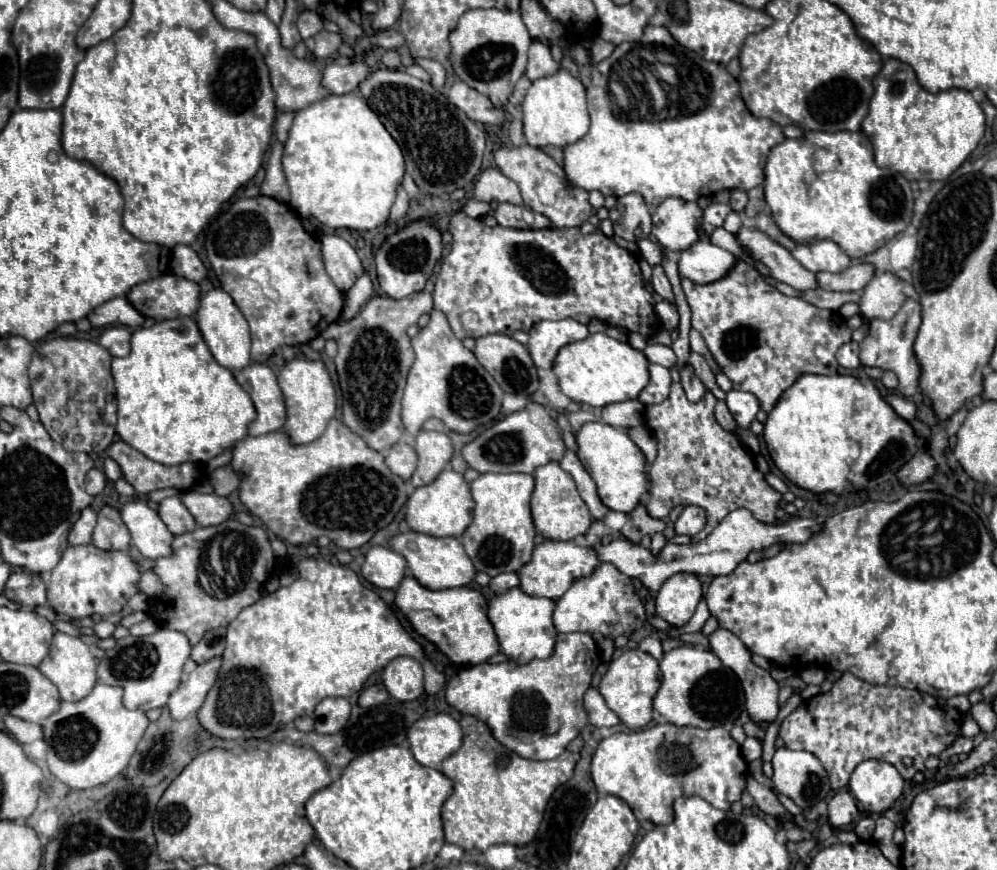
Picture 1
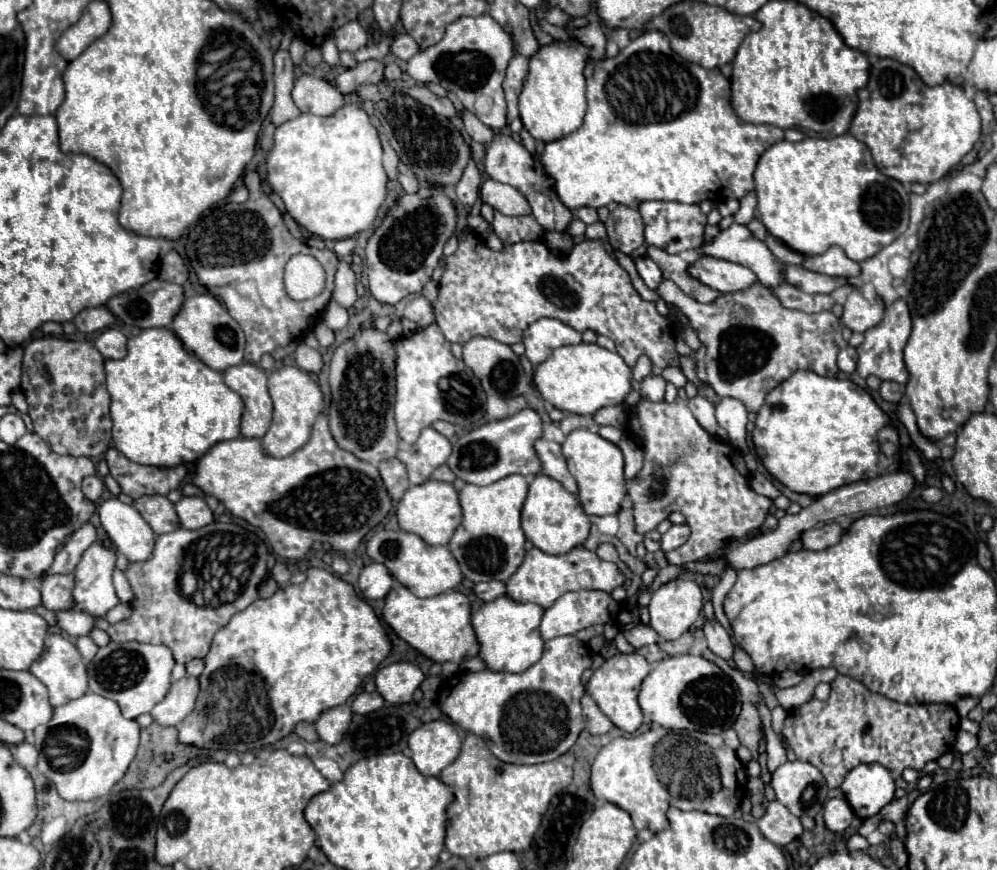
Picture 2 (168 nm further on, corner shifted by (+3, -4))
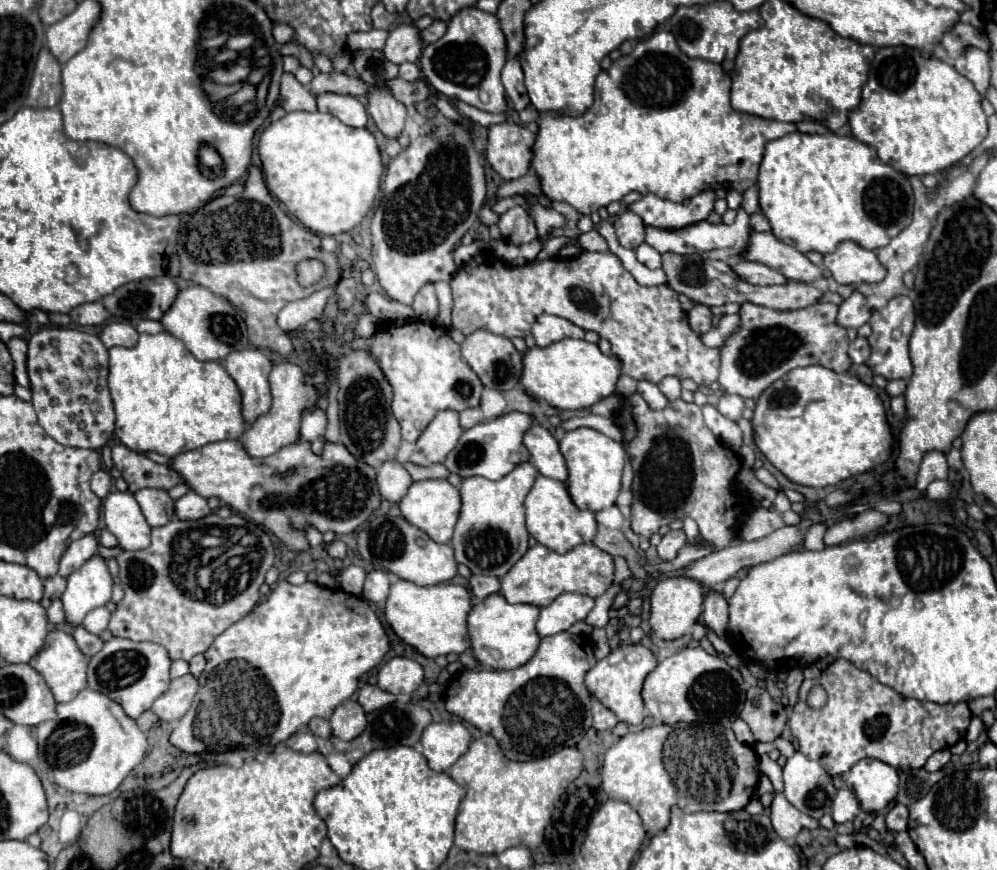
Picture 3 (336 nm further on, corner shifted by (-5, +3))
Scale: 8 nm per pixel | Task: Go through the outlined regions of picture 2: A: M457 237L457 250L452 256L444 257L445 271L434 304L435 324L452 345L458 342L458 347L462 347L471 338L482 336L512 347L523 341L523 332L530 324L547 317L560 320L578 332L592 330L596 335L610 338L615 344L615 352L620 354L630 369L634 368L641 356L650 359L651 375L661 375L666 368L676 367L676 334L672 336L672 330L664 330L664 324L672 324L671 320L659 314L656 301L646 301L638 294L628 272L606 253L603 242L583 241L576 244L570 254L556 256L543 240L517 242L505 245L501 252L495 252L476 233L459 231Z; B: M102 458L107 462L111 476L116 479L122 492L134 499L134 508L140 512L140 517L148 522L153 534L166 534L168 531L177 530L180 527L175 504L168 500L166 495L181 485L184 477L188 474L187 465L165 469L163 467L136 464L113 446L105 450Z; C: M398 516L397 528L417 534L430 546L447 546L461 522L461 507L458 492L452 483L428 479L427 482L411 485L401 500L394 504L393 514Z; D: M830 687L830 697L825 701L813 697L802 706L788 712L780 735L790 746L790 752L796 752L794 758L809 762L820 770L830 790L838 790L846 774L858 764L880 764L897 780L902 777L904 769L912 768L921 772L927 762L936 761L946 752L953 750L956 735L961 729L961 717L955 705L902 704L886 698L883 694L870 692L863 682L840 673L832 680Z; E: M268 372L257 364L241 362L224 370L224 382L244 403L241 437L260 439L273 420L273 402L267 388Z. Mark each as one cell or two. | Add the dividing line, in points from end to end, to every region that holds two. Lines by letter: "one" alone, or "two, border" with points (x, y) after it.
A: one
B: two, border (165, 496), (160, 493), (153, 493), (140, 495), (134, 499)
C: one
D: one
E: one

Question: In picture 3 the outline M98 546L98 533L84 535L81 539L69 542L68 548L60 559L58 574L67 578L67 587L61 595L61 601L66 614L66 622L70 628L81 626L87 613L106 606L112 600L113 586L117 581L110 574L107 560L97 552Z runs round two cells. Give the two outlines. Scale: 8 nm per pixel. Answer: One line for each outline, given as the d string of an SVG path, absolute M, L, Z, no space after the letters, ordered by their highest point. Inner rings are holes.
M98 533L84 535L81 539L69 542L68 548L60 559L58 574L68 576L83 567L88 559L97 553L99 546Z
M98 552L83 567L70 574L61 595L68 627L81 626L87 613L106 606L112 600L116 582L110 574L107 560Z

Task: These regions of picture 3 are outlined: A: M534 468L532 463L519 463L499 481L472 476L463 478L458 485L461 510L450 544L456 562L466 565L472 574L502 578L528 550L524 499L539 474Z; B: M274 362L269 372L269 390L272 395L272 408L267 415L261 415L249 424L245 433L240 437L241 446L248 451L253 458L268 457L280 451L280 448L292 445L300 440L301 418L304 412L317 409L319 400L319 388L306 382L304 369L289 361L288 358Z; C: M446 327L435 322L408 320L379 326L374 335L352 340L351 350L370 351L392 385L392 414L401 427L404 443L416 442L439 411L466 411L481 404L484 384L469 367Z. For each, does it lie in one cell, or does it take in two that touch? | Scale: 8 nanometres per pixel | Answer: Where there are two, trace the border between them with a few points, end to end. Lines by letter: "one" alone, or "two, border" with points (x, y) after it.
A: one
B: one
C: one

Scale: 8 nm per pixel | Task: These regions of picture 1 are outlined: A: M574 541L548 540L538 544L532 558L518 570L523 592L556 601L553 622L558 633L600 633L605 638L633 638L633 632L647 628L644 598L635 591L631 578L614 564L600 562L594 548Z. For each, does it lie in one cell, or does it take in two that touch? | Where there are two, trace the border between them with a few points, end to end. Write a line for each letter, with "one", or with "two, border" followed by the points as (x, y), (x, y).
A: two, border (602, 562), (589, 575), (579, 577), (556, 601)

